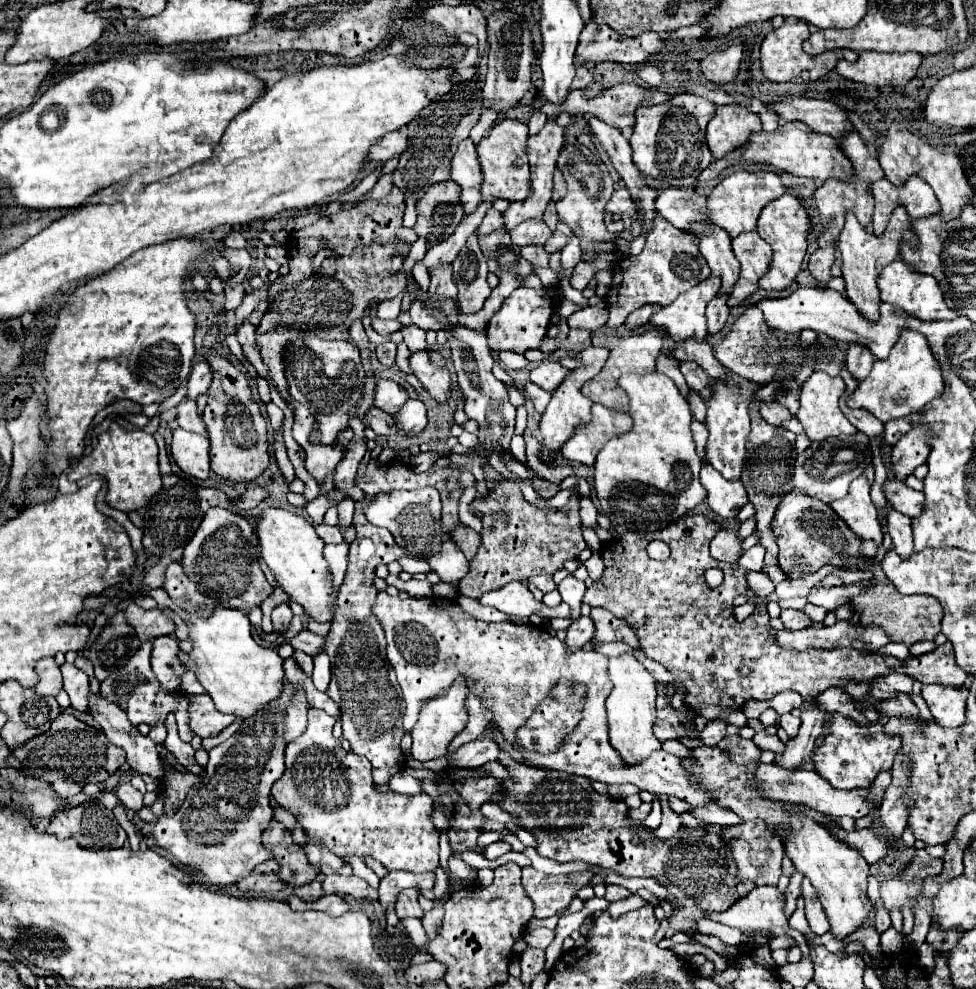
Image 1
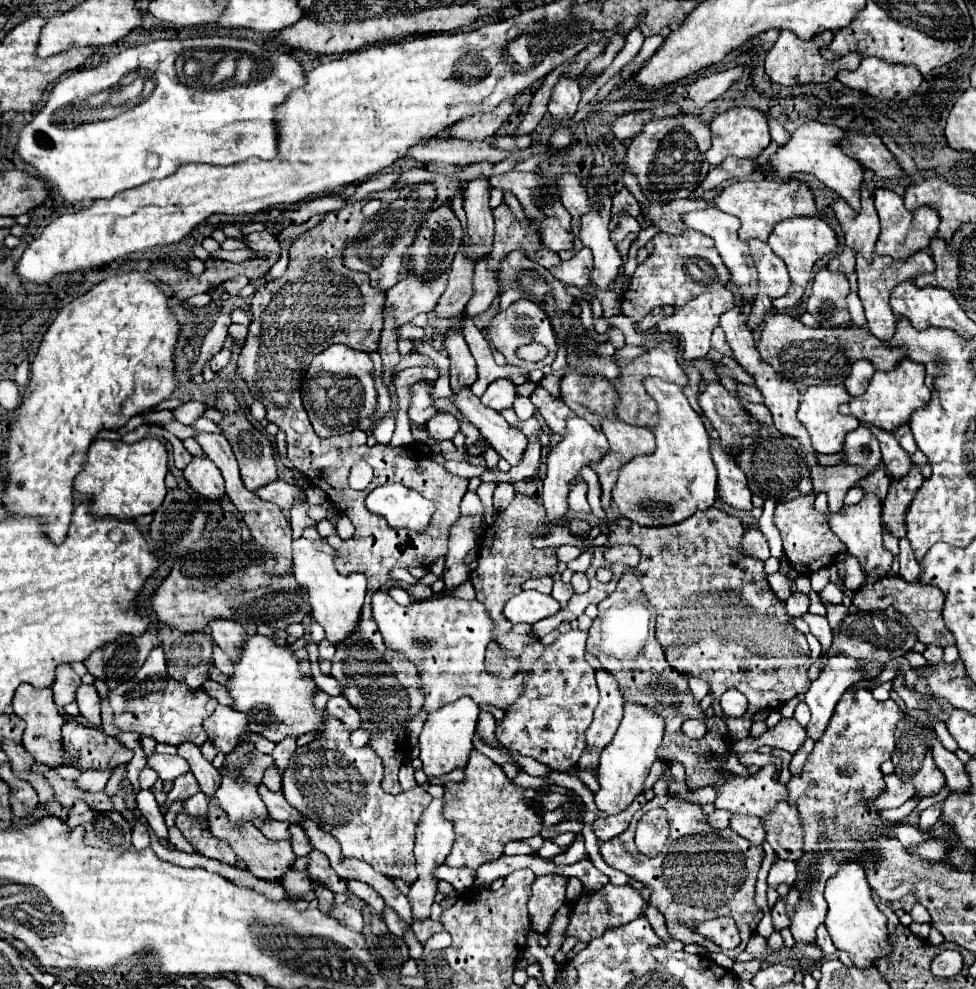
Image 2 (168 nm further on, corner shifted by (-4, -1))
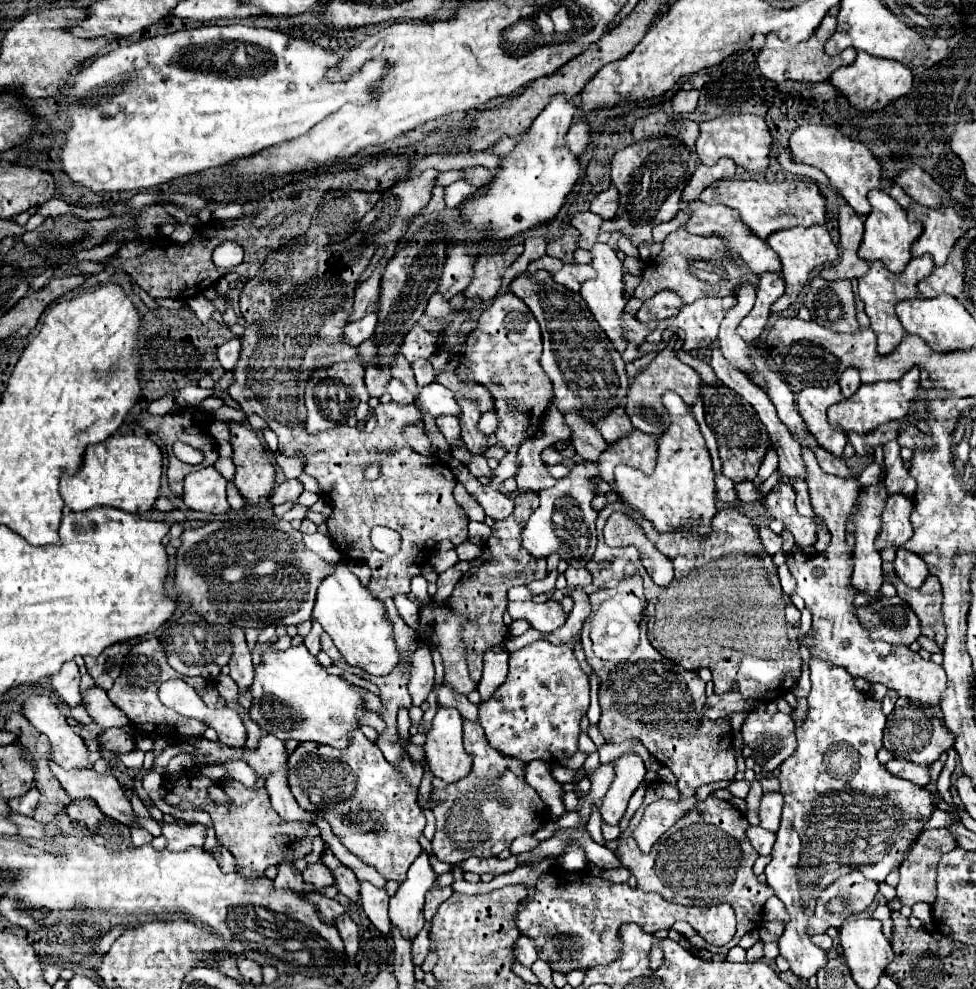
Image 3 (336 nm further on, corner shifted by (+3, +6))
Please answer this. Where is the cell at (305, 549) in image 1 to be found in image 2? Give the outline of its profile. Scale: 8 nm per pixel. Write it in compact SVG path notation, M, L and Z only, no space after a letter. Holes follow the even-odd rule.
M296 539L294 541L294 577L298 585L302 585L308 593L308 603L310 603L310 613L316 623L324 627L326 639L330 643L340 643L344 641L356 627L360 619L360 609L364 605L366 597L366 577L362 573L352 573L350 577L344 577L336 571L334 557L316 549L314 541L310 539Z

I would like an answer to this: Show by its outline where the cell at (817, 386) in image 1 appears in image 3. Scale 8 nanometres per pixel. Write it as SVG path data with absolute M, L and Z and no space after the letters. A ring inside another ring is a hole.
M833 384L829 388L807 386L799 392L799 398L797 398L799 414L803 416L809 434L815 436L819 446L831 452L833 456L843 456L847 436L841 432L835 432L833 426L827 422L827 408L841 400L843 400L843 394L839 390L839 384Z

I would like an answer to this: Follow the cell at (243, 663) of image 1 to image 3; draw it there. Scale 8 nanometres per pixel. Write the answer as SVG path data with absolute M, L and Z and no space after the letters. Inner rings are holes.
M305 644L287 648L285 652L267 648L265 662L255 666L255 682L249 690L253 694L251 718L265 732L279 740L311 740L339 750L349 746L353 730L359 728L357 712L363 710L365 704L359 688L339 676L331 676Z

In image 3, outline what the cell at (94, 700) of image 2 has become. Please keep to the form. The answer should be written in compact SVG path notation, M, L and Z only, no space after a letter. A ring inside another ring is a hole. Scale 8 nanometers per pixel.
M93 686L87 690L87 714L101 726L101 728L117 728L127 726L129 718L109 700L107 692Z

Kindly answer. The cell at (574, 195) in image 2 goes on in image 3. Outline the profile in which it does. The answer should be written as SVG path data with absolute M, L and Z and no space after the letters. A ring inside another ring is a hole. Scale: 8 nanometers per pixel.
M579 212L573 216L571 224L579 230L581 234L581 240L579 240L579 248L583 250L591 250L593 244L597 242L597 234L601 230L601 224L603 224L603 218L597 216L597 214L591 214L591 212Z

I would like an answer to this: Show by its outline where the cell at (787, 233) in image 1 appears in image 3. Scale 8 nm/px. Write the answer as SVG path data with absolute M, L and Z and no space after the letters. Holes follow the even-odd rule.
M825 226L781 230L781 232L775 232L773 236L769 236L767 244L779 254L781 264L783 264L783 276L785 276L785 294L771 306L773 314L783 312L785 308L789 308L797 300L797 296L801 294L803 286L809 280L811 270L815 270L817 266L823 266L823 264L833 264L837 260L837 246L833 244Z

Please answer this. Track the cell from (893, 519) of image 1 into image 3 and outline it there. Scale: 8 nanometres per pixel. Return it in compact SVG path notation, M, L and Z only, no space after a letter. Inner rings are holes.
M905 548L897 550L897 558L893 562L895 574L909 586L919 588L925 578L929 576L929 570L925 568L925 562L919 556L913 556L913 552L907 552Z

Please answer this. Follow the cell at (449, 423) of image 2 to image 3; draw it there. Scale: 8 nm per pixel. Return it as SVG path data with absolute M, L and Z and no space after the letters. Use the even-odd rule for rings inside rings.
M439 416L435 422L437 422L439 432L445 436L449 448L459 448L459 446L463 446L461 426L459 426L459 420L457 420L455 416Z

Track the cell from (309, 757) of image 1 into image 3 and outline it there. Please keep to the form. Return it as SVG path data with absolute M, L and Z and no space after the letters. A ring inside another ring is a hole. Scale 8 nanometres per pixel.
M361 730L353 732L351 744L343 750L303 742L289 756L287 766L291 772L289 788L303 810L323 816L341 844L365 864L373 866L385 880L405 880L409 866L421 856L417 838L425 828L425 814L417 806L417 790L411 788L395 768L391 768L381 750L371 744ZM363 814L383 820L387 828L383 832L361 834L357 826L345 826L341 822L343 816L357 820Z

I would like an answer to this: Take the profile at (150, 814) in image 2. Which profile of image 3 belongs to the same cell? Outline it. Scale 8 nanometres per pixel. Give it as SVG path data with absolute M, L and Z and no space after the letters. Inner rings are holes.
M161 824L163 836L167 838L169 850L187 850L191 846L203 846L207 836L207 826L191 824L191 826L177 826L177 824Z

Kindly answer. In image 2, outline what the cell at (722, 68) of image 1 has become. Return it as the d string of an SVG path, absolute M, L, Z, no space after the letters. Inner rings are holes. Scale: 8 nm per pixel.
M736 65L732 69L720 71L720 73L710 73L706 77L700 77L698 81L694 81L688 87L688 95L690 99L694 99L700 107L704 107L708 101L720 97L722 93L728 91L728 87L738 81L738 77L742 77L742 67Z

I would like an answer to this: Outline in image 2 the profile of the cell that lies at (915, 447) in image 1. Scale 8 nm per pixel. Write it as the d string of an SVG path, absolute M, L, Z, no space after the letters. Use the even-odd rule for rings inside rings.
M912 463L908 475L902 479L894 479L888 491L888 497L884 499L882 507L882 521L884 525L896 535L898 539L906 535L906 523L904 523L904 513L914 499L914 491L920 489L920 483L924 483L924 477L920 473L920 465Z

